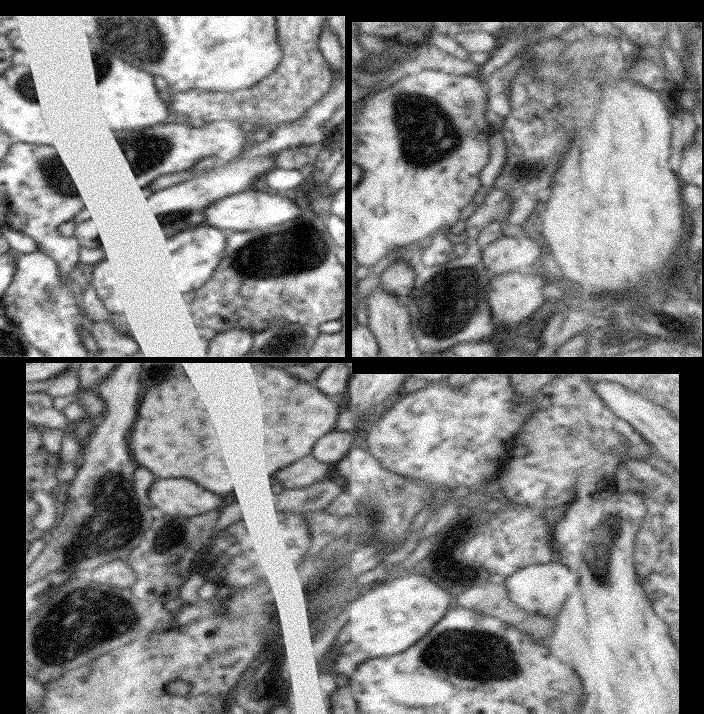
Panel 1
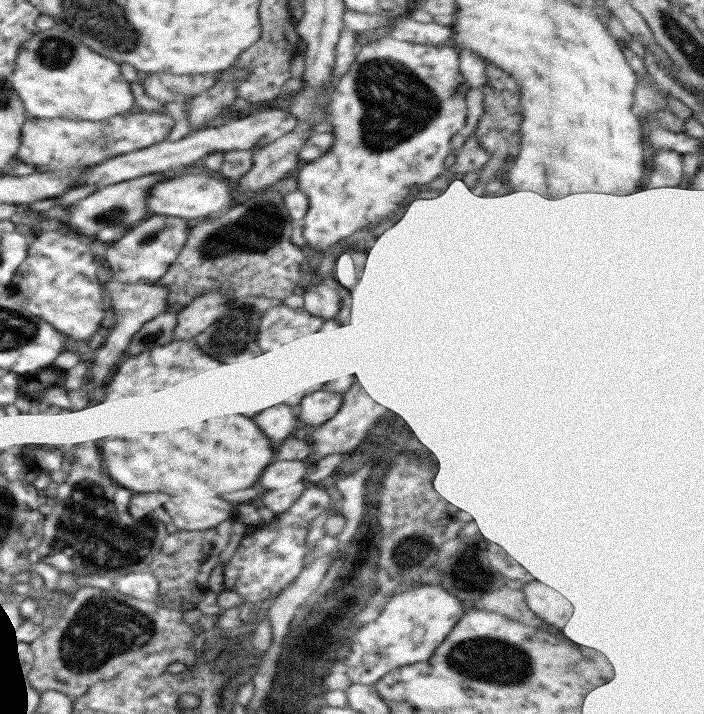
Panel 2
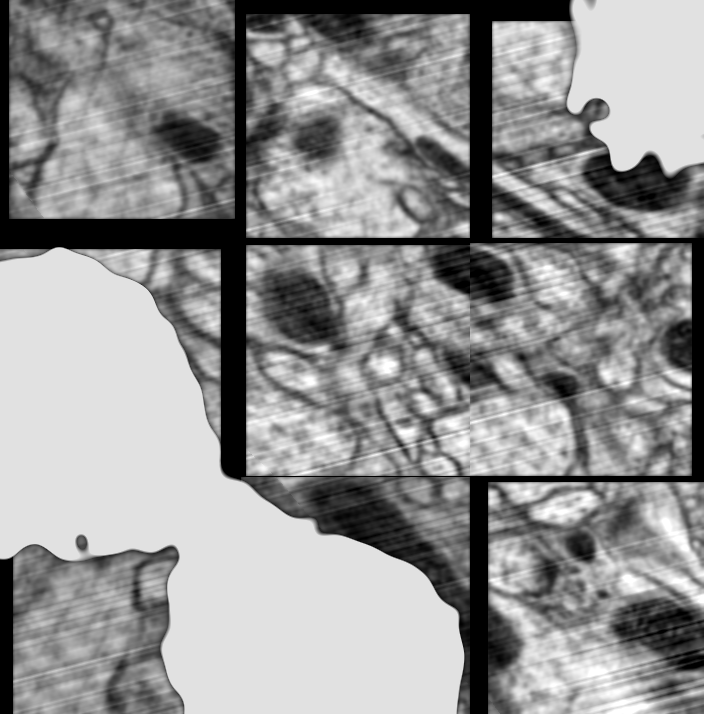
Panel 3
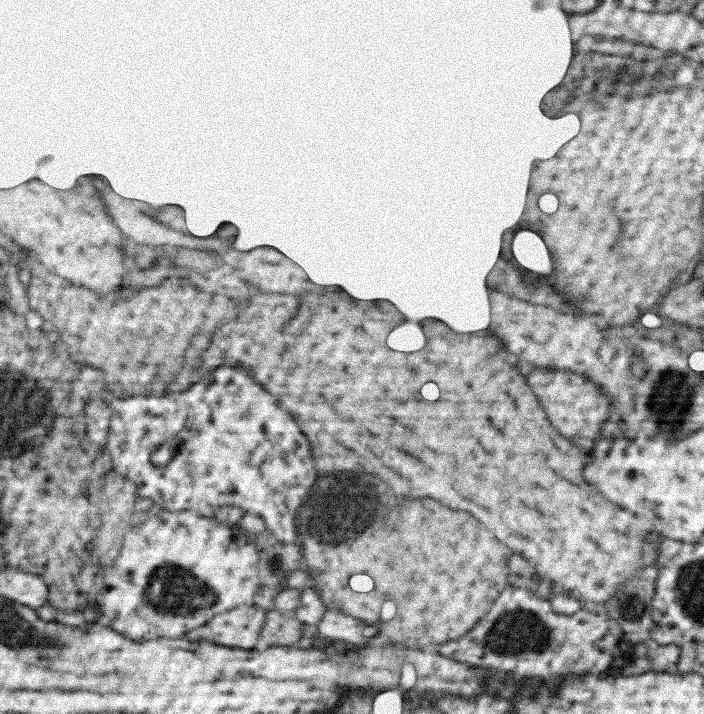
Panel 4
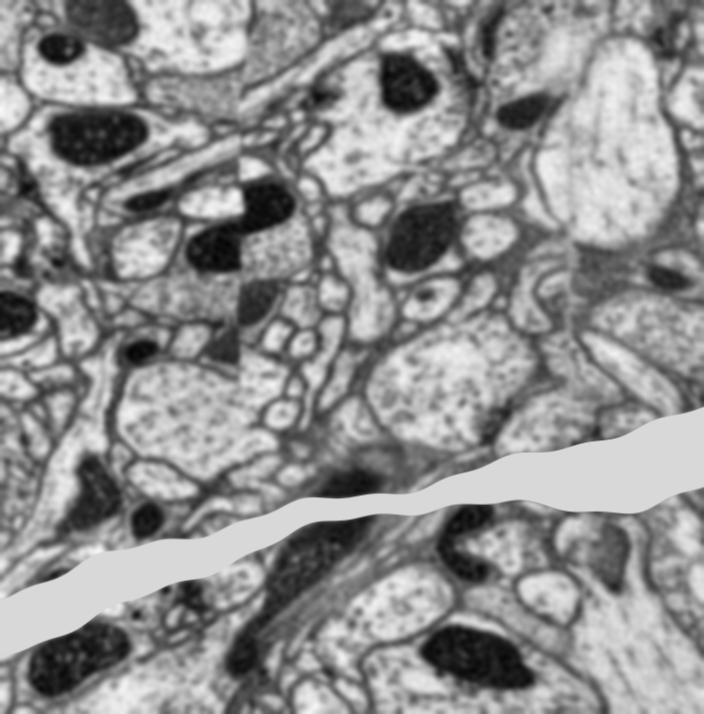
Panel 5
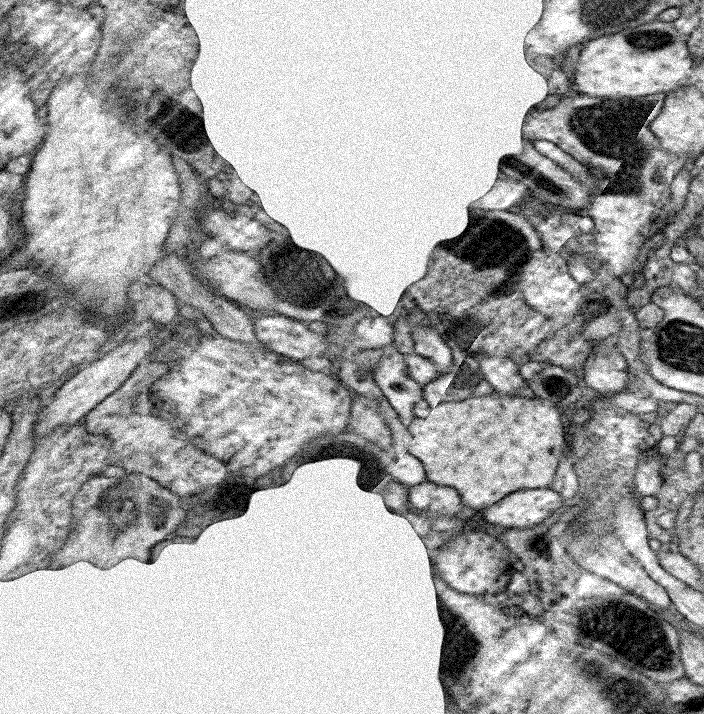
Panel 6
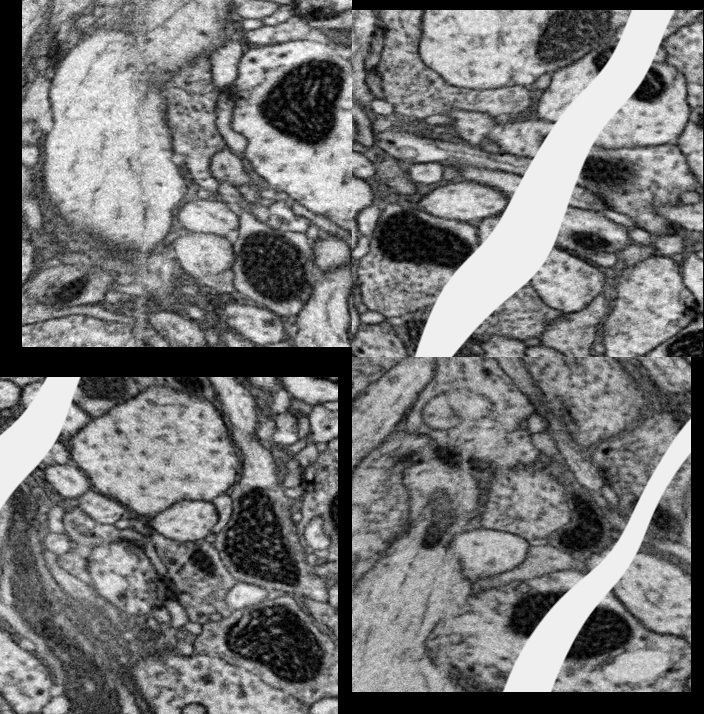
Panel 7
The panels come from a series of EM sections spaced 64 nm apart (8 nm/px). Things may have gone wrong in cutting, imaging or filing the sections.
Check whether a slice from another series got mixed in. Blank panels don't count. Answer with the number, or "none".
4

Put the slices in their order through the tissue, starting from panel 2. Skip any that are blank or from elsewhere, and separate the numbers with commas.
2, 7, 1, 5, 3, 6

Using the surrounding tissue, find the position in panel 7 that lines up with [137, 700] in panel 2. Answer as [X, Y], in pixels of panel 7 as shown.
[241, 709]

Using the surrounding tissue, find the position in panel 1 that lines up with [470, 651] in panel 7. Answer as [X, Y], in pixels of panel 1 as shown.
[546, 697]

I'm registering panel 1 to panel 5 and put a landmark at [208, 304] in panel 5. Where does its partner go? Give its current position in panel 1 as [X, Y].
[245, 316]

